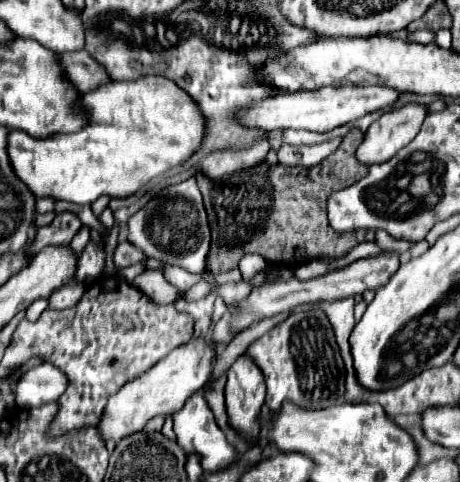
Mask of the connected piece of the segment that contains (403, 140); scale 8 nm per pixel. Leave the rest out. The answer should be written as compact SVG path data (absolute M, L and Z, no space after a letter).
M405 105L383 113L367 129L363 137L365 141L357 149L359 161L367 167L373 163L385 163L419 133L425 115L427 107L423 105Z

